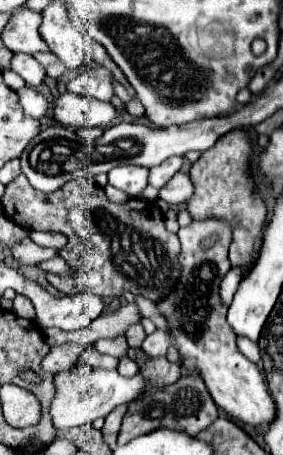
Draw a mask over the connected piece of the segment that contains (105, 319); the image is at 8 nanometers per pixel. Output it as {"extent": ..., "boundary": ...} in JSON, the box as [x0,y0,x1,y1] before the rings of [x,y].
{"extent":[43,299,141,347],"boundary":[[[123,299],[123,307],[119,311],[107,311],[103,315],[99,315],[95,321],[81,329],[81,331],[73,331],[73,333],[61,333],[57,329],[45,329],[43,331],[43,339],[49,347],[55,347],[55,345],[63,345],[63,343],[77,343],[77,345],[91,345],[95,343],[97,339],[101,337],[117,337],[121,333],[127,331],[127,327],[131,323],[139,323],[141,321],[141,315],[135,307],[135,303],[127,303]]]}

